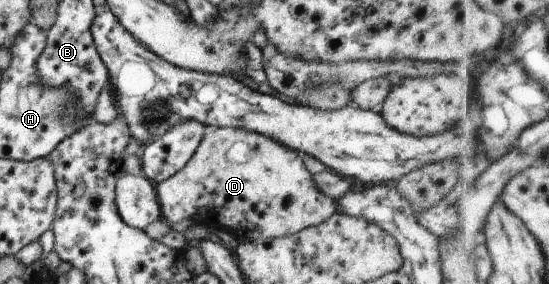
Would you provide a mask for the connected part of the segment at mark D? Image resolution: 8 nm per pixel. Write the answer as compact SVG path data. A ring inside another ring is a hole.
M221 127L211 130L202 139L200 145L196 149L196 153L192 155L190 161L178 172L174 174L174 177L170 177L162 183L155 184L155 191L158 197L158 203L160 203L160 213L161 217L169 224L178 223L182 219L194 219L197 222L204 222L208 216L214 216L216 218L216 223L220 227L225 227L234 234L240 241L250 240L254 241L260 238L266 238L267 240L273 240L279 237L290 237L303 229L310 226L320 225L323 221L326 221L329 217L332 217L336 213L336 200L328 197L325 193L320 193L314 185L314 179L312 179L312 174L308 168L309 163L299 152L292 151L288 149L285 145L281 143L276 143L274 139L270 137L264 137L256 132L251 132L245 129L233 128L233 127Z

